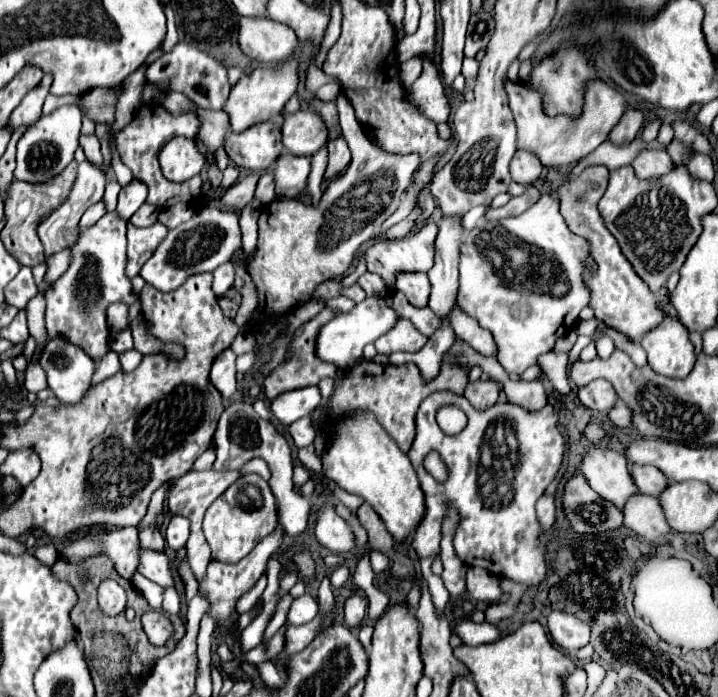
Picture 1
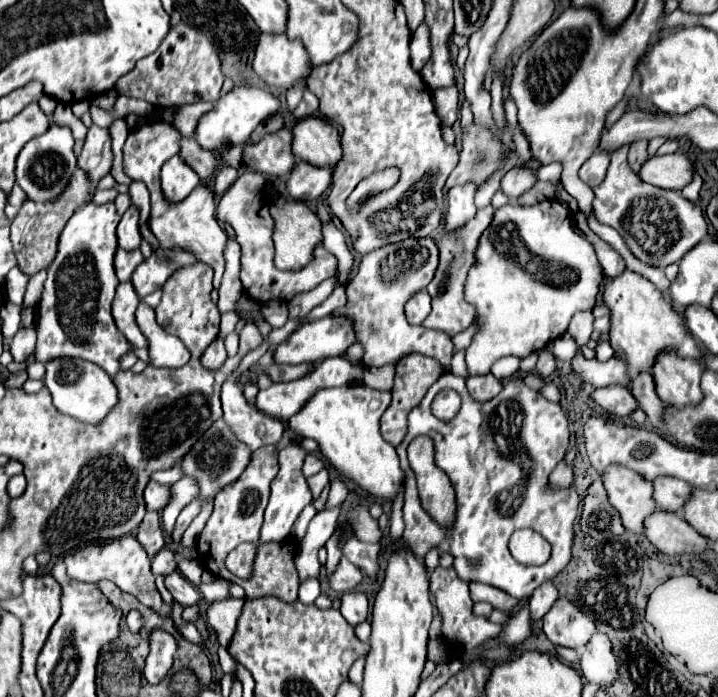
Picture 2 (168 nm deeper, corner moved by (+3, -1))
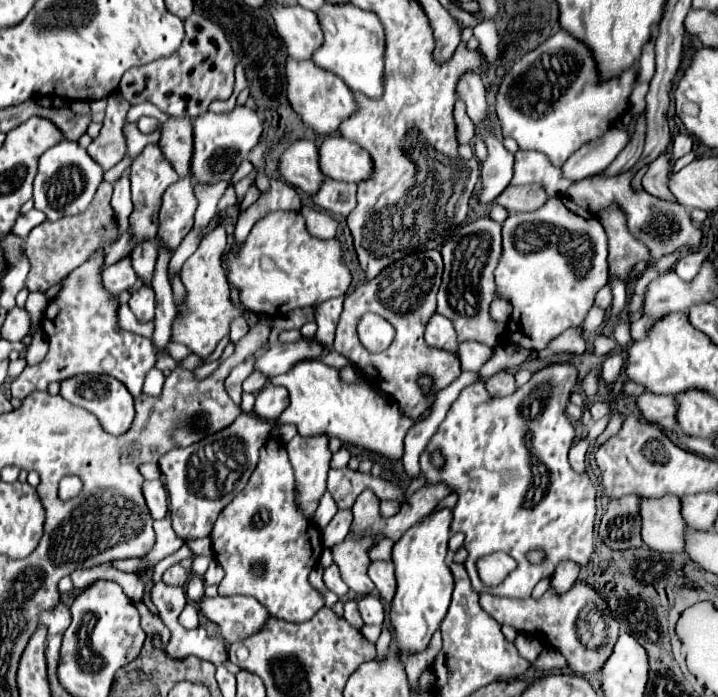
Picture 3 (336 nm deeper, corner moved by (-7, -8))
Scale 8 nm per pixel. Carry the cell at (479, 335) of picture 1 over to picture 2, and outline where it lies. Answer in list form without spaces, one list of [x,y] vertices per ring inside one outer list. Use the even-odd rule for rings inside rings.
[[[493,206],[479,208],[477,214],[469,222],[465,222],[461,228],[451,230],[451,232],[443,232],[441,236],[437,236],[435,242],[439,246],[439,266],[437,266],[437,272],[431,280],[431,284],[429,284],[429,296],[433,300],[433,310],[431,310],[429,318],[425,320],[427,328],[441,330],[449,336],[455,336],[455,334],[463,332],[473,322],[473,318],[477,316],[475,306],[465,300],[463,288],[465,288],[467,272],[475,264],[475,250],[477,250],[479,238],[483,234],[483,230],[491,224],[493,212],[495,212]]]

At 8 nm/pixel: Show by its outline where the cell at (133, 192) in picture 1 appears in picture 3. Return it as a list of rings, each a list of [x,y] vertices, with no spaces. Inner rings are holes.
[[[143,239],[143,241],[139,241],[139,243],[133,247],[133,251],[131,251],[133,269],[135,269],[135,273],[145,281],[145,285],[151,285],[155,259],[157,259],[157,243],[155,243],[155,241]]]

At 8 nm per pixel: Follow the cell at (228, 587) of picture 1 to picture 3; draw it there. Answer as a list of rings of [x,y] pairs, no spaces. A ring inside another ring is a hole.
[[[293,437],[285,449],[289,453],[289,461],[295,469],[295,491],[299,495],[299,511],[303,515],[309,515],[311,519],[315,515],[315,509],[319,507],[319,499],[327,491],[327,471],[329,471],[329,459],[331,451],[327,447],[327,437]]]

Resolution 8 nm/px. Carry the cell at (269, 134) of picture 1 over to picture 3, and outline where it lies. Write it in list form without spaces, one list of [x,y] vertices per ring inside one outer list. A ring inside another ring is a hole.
[[[299,139],[291,143],[281,153],[277,171],[289,185],[313,195],[321,187],[321,181],[323,181],[315,141]]]

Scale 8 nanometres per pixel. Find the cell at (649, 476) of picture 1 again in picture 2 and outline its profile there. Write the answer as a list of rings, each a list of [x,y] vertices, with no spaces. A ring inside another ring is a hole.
[[[661,476],[653,480],[653,486],[655,486],[657,504],[665,512],[681,512],[695,490],[691,484],[677,478],[669,478],[669,476]]]

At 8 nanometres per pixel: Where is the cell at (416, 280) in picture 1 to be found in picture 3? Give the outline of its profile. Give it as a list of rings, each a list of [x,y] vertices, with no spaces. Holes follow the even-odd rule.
[[[439,313],[431,315],[425,327],[425,341],[431,347],[447,349],[447,351],[457,351],[457,335],[451,325],[451,321]]]

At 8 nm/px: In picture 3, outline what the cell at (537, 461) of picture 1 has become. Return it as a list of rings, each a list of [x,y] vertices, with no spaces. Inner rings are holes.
[[[557,363],[557,365],[549,365],[549,367],[533,373],[529,383],[519,387],[517,393],[503,397],[503,399],[489,397],[483,381],[469,385],[453,401],[453,405],[447,411],[445,421],[439,425],[439,431],[431,437],[431,443],[425,447],[425,451],[419,459],[421,473],[425,477],[425,485],[447,483],[447,487],[451,487],[451,491],[457,493],[457,497],[459,497],[455,507],[451,509],[451,513],[453,513],[451,533],[465,535],[465,549],[469,553],[469,557],[465,561],[465,569],[467,569],[471,585],[477,593],[487,591],[487,593],[503,595],[503,597],[511,597],[511,599],[527,599],[531,595],[533,587],[541,579],[551,577],[555,567],[563,559],[571,559],[573,563],[579,563],[579,567],[585,567],[593,553],[595,487],[591,485],[587,473],[575,473],[567,461],[567,453],[573,445],[575,429],[571,425],[571,419],[565,413],[565,405],[569,401],[569,393],[575,387],[575,381],[577,381],[575,367]],[[437,447],[447,457],[447,463],[441,471],[433,469],[433,465],[429,461],[429,455]],[[535,547],[541,547],[547,553],[545,565],[531,565],[527,561],[525,553]],[[497,551],[509,553],[517,561],[517,569],[511,571],[501,585],[487,587],[477,577],[475,561],[483,555],[497,553]]]

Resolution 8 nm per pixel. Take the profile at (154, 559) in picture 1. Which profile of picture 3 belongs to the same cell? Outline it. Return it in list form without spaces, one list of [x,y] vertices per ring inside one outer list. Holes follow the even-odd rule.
[[[243,595],[203,597],[197,605],[209,621],[221,627],[223,641],[229,645],[257,633],[269,617],[267,609],[257,599]]]

